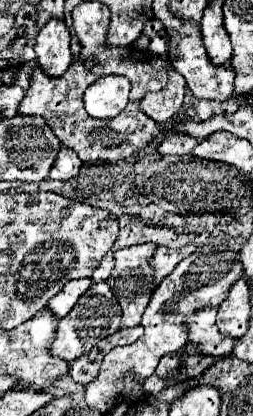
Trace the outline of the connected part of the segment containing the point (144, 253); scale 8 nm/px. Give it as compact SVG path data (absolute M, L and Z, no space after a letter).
M145 242L145 244L137 244L137 246L129 246L129 248L123 248L123 250L117 250L115 252L115 268L109 276L109 286L117 298L117 302L121 304L123 308L123 316L121 316L121 326L123 328L129 328L129 326L137 326L141 324L141 314L145 312L149 300L151 300L151 294L153 294L153 276L151 276L151 254L155 252L155 244L151 242Z

